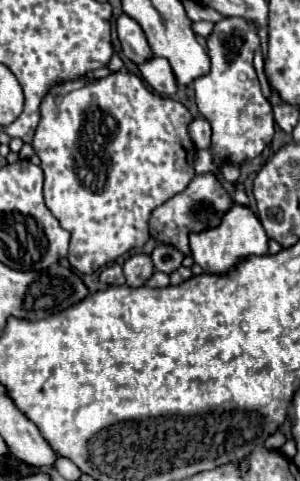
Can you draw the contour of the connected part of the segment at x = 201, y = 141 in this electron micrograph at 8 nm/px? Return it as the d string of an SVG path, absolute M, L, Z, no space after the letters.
M194 118L192 124L188 126L188 132L190 132L190 138L192 138L192 142L194 142L194 146L198 150L204 150L204 148L210 146L212 128L210 128L210 124L204 118Z

